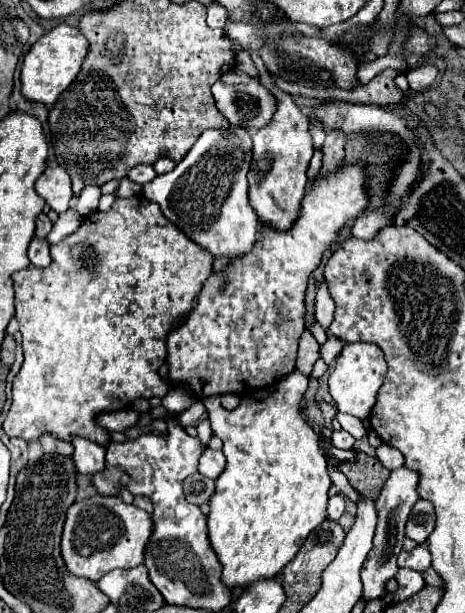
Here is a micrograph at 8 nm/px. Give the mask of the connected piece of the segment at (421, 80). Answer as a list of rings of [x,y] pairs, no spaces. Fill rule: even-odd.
[[[422,66],[422,68],[410,70],[410,72],[406,74],[408,84],[410,84],[410,90],[412,90],[412,92],[422,92],[422,90],[426,90],[426,88],[434,82],[436,74],[438,74],[436,66]]]

